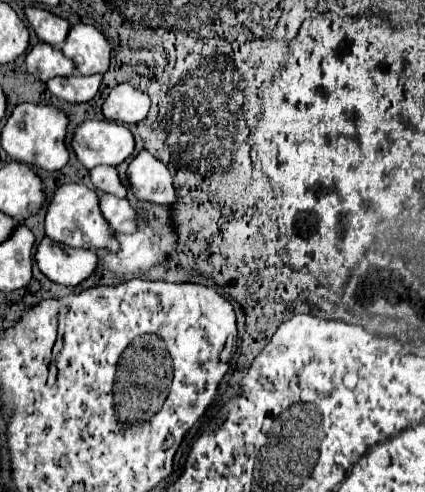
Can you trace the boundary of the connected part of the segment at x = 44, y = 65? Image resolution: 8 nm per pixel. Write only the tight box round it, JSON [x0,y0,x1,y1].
[25,42,75,82]

